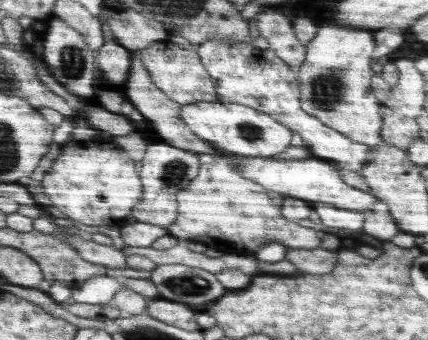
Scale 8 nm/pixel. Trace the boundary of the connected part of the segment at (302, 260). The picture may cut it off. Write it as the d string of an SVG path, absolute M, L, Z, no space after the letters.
M299 248L299 250L287 250L285 260L293 262L299 270L307 274L327 274L333 270L337 262L337 254L321 248L313 248L313 250Z

